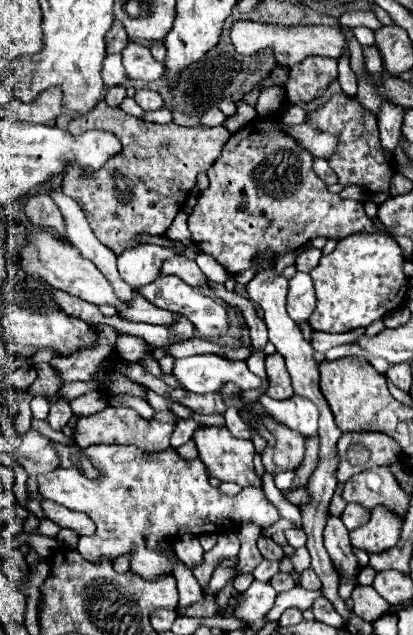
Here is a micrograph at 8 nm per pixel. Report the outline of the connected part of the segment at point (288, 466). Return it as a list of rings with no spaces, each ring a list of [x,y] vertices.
[[[266,418],[266,424],[274,428],[274,438],[278,440],[274,448],[266,448],[262,454],[262,464],[266,472],[278,474],[296,470],[304,460],[304,436],[270,418]]]

